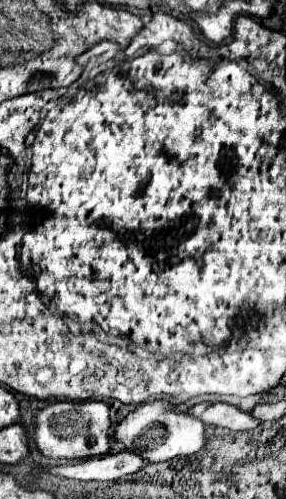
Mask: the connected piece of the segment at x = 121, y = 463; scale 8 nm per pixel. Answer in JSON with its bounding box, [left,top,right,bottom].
[48,452,148,482]

